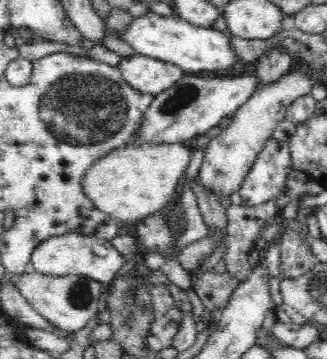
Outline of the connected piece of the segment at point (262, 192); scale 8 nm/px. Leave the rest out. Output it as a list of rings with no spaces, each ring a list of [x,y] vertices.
[[[271,137],[265,143],[265,149],[253,161],[251,171],[247,173],[243,187],[239,189],[243,205],[257,207],[263,205],[265,201],[277,199],[277,195],[285,191],[289,167],[293,167],[289,143]]]

